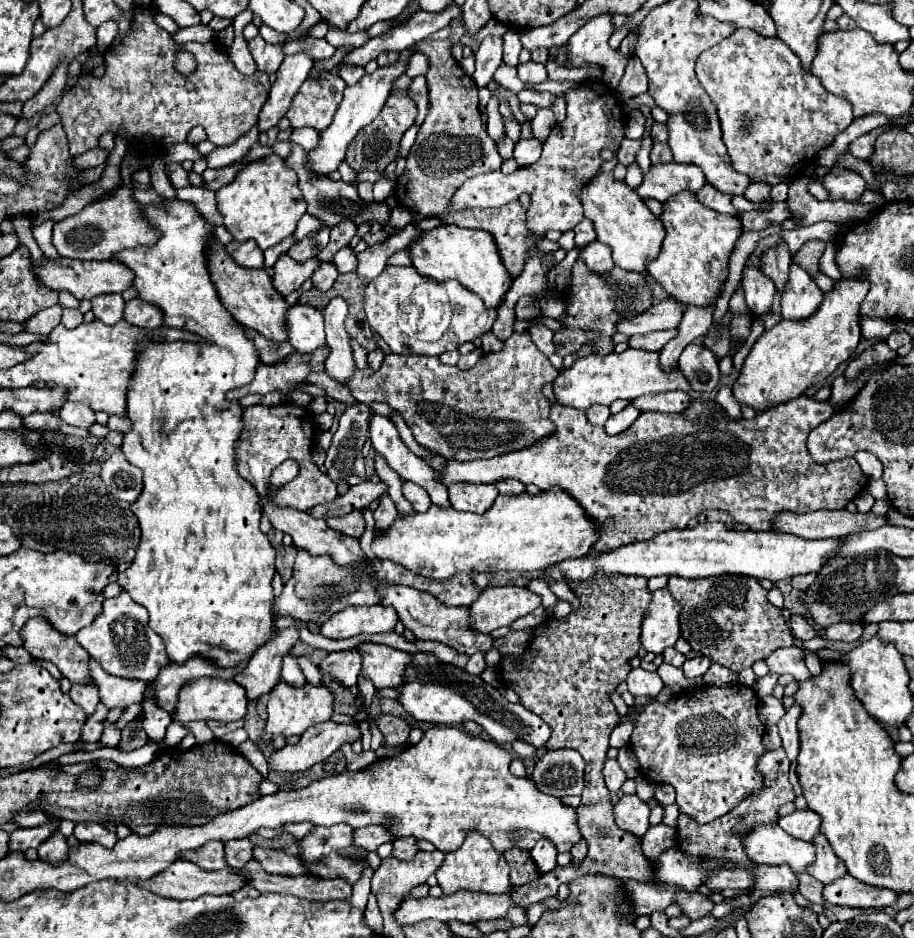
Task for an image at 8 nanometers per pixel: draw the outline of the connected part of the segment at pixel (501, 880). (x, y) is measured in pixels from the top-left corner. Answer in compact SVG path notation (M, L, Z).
M470 831L464 839L464 843L452 851L446 853L444 863L436 871L438 885L446 895L452 895L460 889L464 891L482 891L482 893L508 893L510 891L510 881L508 881L510 867L504 859L502 853L498 853L484 835L478 835L478 831Z

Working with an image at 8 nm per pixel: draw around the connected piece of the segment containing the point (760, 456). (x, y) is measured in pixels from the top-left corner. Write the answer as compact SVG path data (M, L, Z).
M802 395L800 399L792 399L790 403L780 403L776 407L766 409L764 413L758 413L754 419L740 419L740 421L710 421L710 423L694 423L694 421L686 421L680 415L662 415L662 413L654 413L654 411L646 411L640 413L640 417L636 419L636 423L632 423L632 427L628 427L628 431L622 431L620 435L610 437L604 427L594 427L586 421L584 411L576 411L572 407L564 407L564 405L554 405L550 411L550 421L556 425L556 433L548 439L542 439L540 443L534 443L532 447L524 449L524 451L512 451L512 453L504 453L492 459L476 459L476 461L446 461L446 465L436 471L436 475L440 475L440 483L444 483L446 487L450 487L452 483L496 483L500 479L518 479L524 485L534 483L536 487L540 487L542 491L548 491L550 487L560 487L562 491L566 491L584 511L586 515L592 519L592 523L598 527L598 541L592 545L592 549L596 553L600 551L612 551L624 543L634 543L634 541L646 541L650 537L654 537L660 531L668 531L668 529L684 529L688 525L688 521L692 517L698 517L702 511L706 509L724 509L730 511L730 515L738 521L738 523L746 523L752 531L768 531L770 529L770 519L774 517L774 513L778 511L794 511L794 513L810 513L810 511L818 511L818 509L844 509L866 485L868 485L868 477L862 477L862 469L856 463L856 459L840 459L840 461L830 461L826 465L816 465L806 449L806 437L810 433L812 427L818 427L822 421L826 421L830 415L834 413L834 407L828 401L814 401L806 395Z

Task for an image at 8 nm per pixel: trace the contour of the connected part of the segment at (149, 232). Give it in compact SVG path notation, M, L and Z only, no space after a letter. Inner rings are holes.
M126 155L122 160L121 177L123 187L116 189L114 195L106 201L92 203L84 207L80 213L70 215L58 223L54 223L52 233L52 245L62 257L72 259L86 259L86 261L106 261L112 259L116 251L138 247L138 245L154 245L158 241L158 233L154 227L142 217L140 205L132 201L132 175L140 165L140 158Z

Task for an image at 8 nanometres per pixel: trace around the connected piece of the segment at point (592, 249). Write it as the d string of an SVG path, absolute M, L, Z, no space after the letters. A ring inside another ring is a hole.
M592 241L590 245L582 247L578 251L578 259L584 261L584 265L590 269L590 271L596 271L598 275L610 275L612 273L612 257L610 257L610 247L600 243L600 241Z

